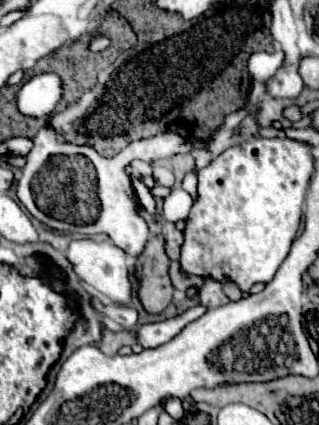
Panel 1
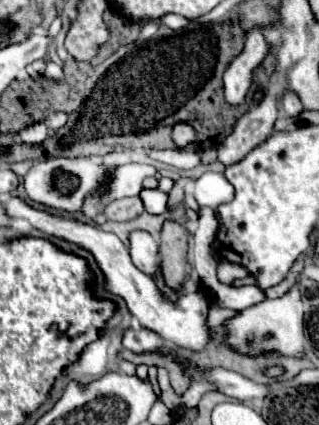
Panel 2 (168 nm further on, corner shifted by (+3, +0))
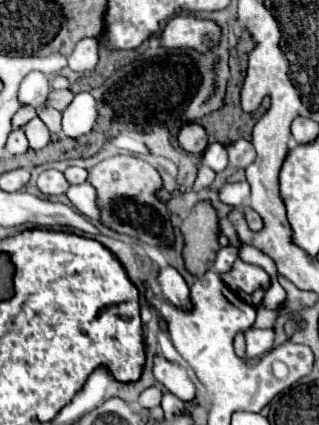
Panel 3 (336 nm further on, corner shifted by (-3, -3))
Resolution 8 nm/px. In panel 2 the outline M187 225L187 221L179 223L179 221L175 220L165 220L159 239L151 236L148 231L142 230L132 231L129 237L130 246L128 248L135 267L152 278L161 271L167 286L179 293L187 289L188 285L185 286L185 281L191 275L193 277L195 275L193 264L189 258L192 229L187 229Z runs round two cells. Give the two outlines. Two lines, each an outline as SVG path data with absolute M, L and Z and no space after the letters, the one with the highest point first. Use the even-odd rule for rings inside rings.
M165 220L158 239L162 277L168 287L179 293L187 289L185 281L195 275L189 258L192 229L187 229L187 225L187 221Z
M136 230L130 233L129 240L128 248L135 267L148 277L155 277L155 274L161 271L158 239L151 236L148 231Z

